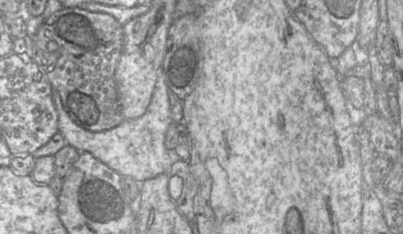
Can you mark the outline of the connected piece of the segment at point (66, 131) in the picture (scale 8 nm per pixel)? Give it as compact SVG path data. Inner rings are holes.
M160 67L151 101L142 116L125 119L118 126L108 130L92 132L77 125L70 118L63 107L59 94L53 90L52 98L58 114L59 133L66 139L68 145L79 152L88 152L122 177L128 176L138 183L143 183L160 174L168 173L174 161L179 159L174 150L169 150L165 146L166 132L173 122L168 91L165 73Z

